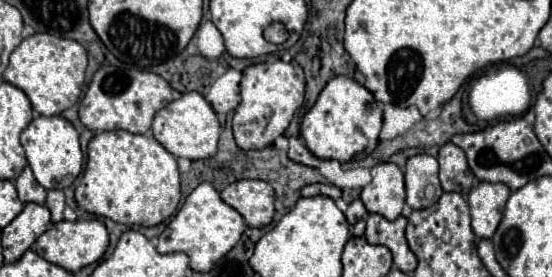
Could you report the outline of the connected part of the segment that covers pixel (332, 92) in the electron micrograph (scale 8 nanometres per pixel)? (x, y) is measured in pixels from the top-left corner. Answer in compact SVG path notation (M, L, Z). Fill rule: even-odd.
M336 75L326 83L322 93L318 95L318 101L304 115L300 123L300 133L306 147L318 159L336 159L340 163L346 163L366 157L374 151L380 127L382 127L382 107L374 99L374 95L358 81L344 75Z

